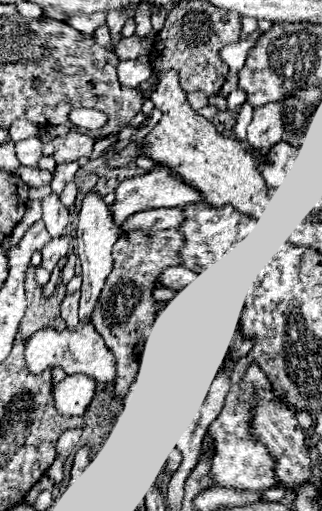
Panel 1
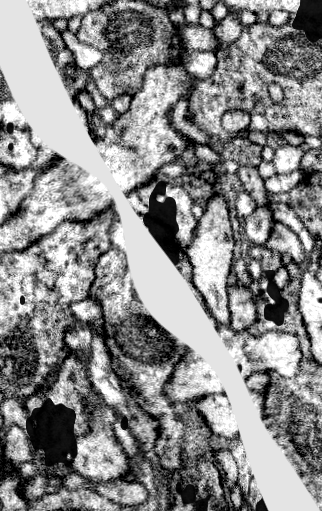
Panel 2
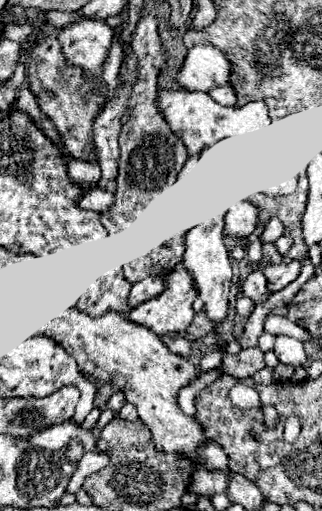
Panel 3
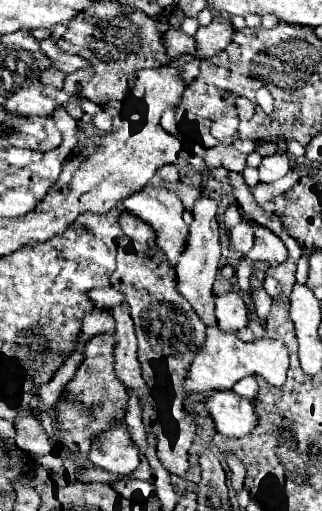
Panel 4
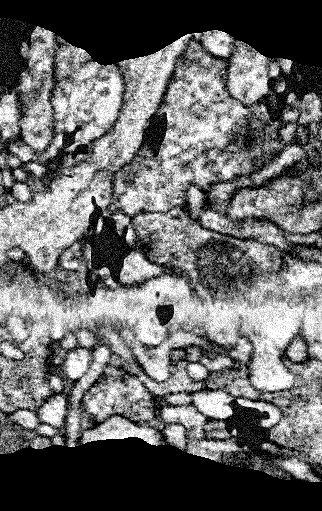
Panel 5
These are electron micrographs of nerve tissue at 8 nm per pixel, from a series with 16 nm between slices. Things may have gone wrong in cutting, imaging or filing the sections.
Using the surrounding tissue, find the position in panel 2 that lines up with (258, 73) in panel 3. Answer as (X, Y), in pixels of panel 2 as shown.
(294, 410)

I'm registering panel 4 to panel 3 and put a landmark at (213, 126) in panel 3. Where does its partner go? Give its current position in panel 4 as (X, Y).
(234, 355)

